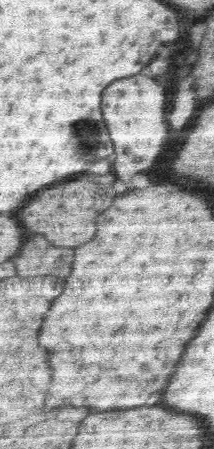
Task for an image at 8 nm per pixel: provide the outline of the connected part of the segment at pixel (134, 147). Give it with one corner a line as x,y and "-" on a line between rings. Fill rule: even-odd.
143,74
117,80
109,84
109,88
105,88
101,110
109,128
111,142
115,146
117,160
113,170
119,182
125,182
133,178
137,172
143,172
149,166
153,166
155,158
163,150
163,142
169,134
169,126
165,122
165,92
167,90
163,86
157,86
151,78

